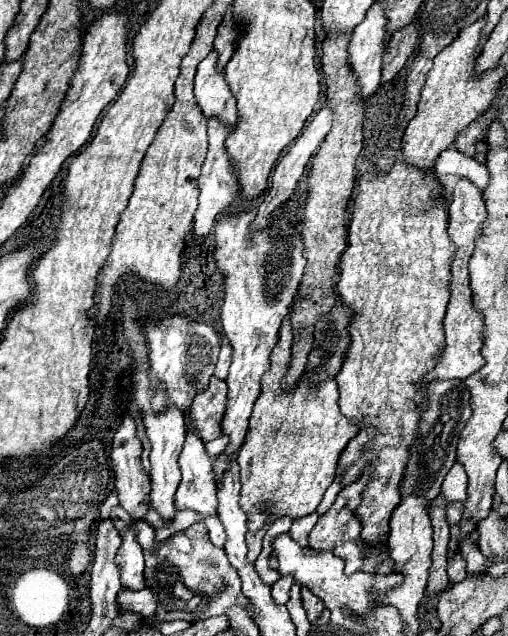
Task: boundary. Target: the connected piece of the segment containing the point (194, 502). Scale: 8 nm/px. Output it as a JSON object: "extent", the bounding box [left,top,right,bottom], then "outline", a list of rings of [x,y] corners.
{"extent":[175,432,217,518],"outline":[[[195,432],[185,438],[183,452],[179,456],[183,480],[175,494],[175,506],[179,510],[193,510],[205,518],[217,516],[215,508],[215,482],[213,482],[213,460],[205,452],[205,444]]]}

